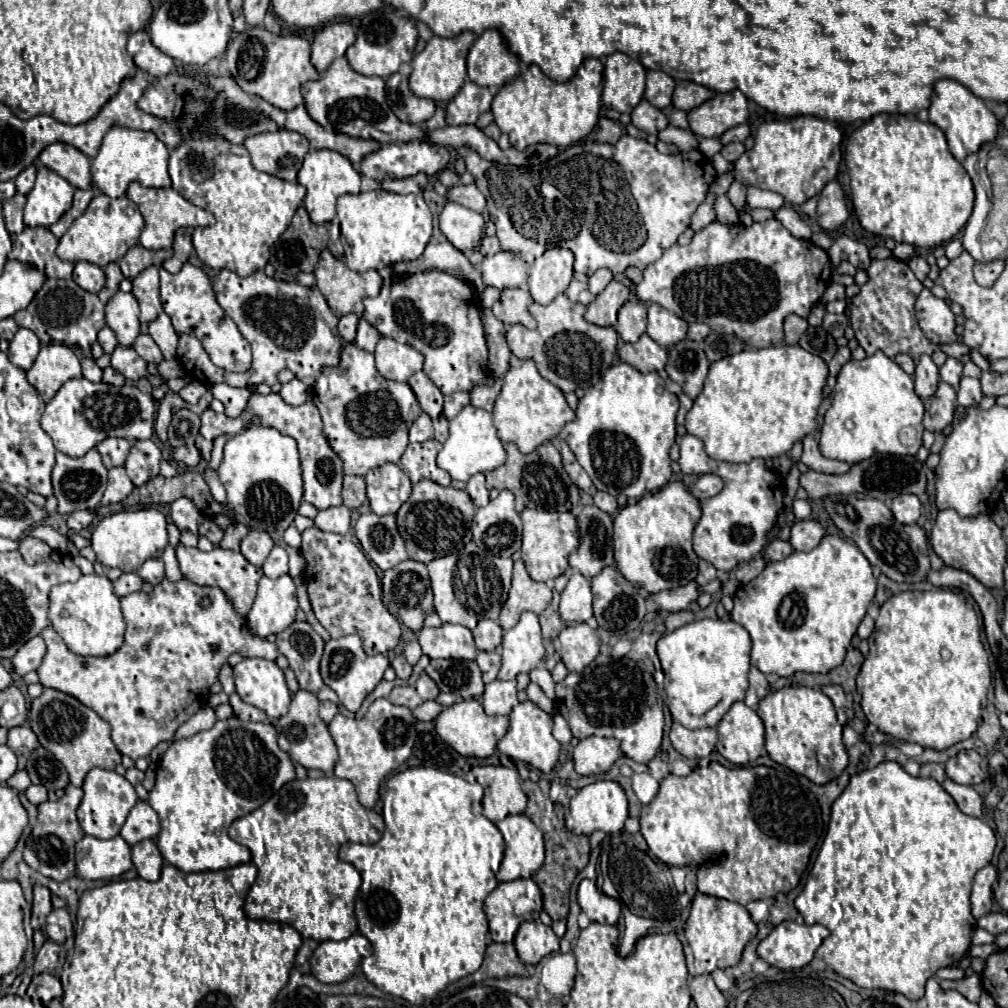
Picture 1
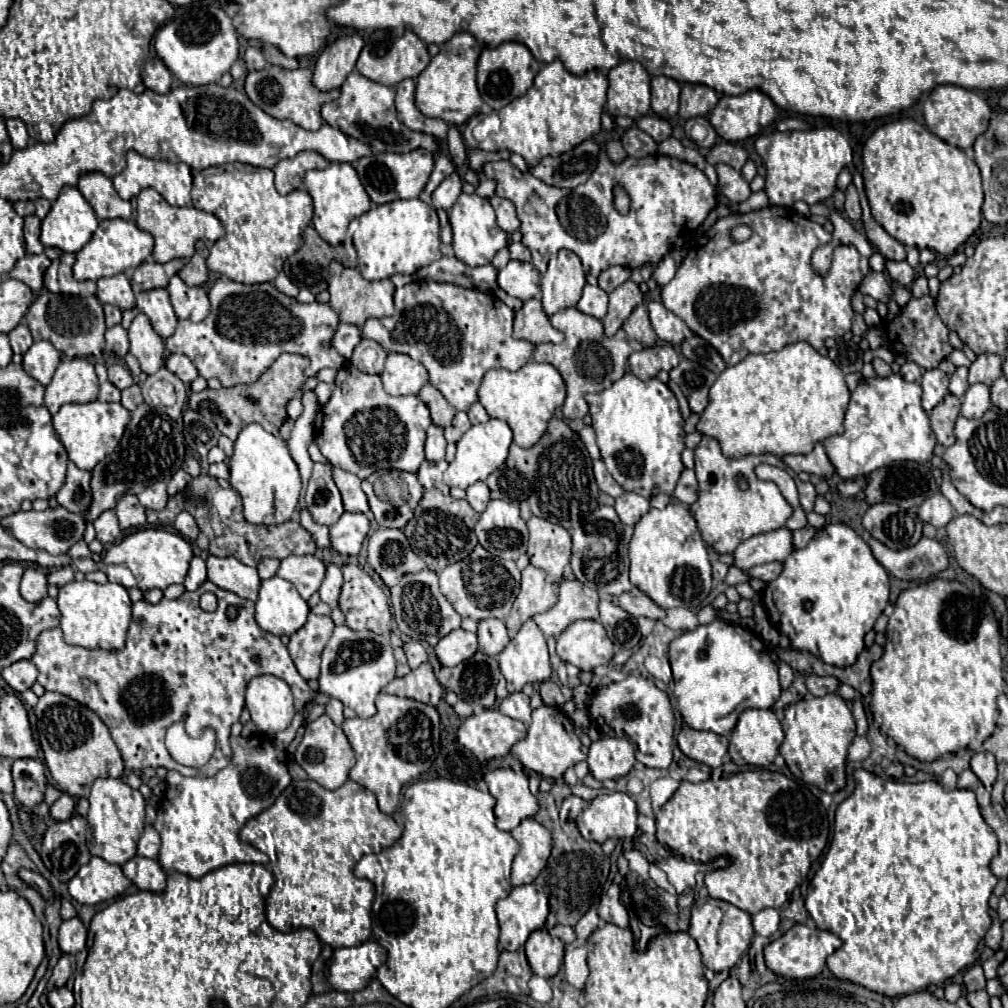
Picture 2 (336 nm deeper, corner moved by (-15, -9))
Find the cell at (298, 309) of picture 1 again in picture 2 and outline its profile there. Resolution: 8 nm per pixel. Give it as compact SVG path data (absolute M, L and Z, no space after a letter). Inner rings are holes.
M219 278L215 286L209 290L209 302L211 312L201 322L183 320L177 324L177 330L173 336L165 340L165 346L169 352L179 352L191 358L191 362L197 366L199 376L205 380L217 376L221 378L223 386L235 386L235 384L251 384L255 382L263 370L267 370L283 352L289 354L301 354L309 358L309 366L305 368L307 376L317 376L323 368L343 368L347 360L337 354L337 350L329 348L329 340L333 338L333 332L339 324L339 318L335 310L329 304L301 304L295 298L289 298L281 294L271 282L265 284L239 284L229 278Z

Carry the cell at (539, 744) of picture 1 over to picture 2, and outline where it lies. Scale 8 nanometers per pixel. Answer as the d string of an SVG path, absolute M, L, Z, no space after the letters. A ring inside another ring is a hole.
M541 706L537 710L533 710L533 722L527 730L527 736L523 740L519 740L511 754L527 768L533 770L545 778L557 780L563 776L563 772L569 766L575 766L577 762L585 760L587 754L581 752L581 742L575 734L575 726L573 722L559 710L559 708L551 708L551 706Z

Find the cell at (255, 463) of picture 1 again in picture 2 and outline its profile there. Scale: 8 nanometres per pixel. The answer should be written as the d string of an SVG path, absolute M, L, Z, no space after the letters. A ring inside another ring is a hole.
M259 424L245 426L235 440L235 450L229 460L229 482L243 500L243 516L251 524L277 526L291 518L301 494L301 476L293 462L287 444L267 432Z

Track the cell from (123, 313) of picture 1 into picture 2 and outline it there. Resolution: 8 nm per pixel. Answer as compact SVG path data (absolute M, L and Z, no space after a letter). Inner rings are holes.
M137 314L133 324L129 326L129 340L131 340L131 354L139 360L141 370L145 374L155 374L163 366L163 338L153 330L149 318L145 314Z

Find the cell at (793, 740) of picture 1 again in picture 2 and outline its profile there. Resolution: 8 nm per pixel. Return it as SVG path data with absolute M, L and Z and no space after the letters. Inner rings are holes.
M827 694L823 698L803 698L785 710L783 718L785 740L779 754L785 758L789 770L803 782L815 784L825 792L837 792L845 786L845 760L847 748L855 738L855 720L849 704L837 696Z

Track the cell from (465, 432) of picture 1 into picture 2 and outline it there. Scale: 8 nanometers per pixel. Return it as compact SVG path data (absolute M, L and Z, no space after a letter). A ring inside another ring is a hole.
M489 420L485 424L471 426L463 434L463 438L457 442L455 460L449 464L449 468L445 472L447 486L457 486L457 488L463 488L465 490L467 486L475 484L477 480L487 480L487 476L491 472L495 472L505 462L507 450L511 446L511 440L513 440L511 428L503 420Z

